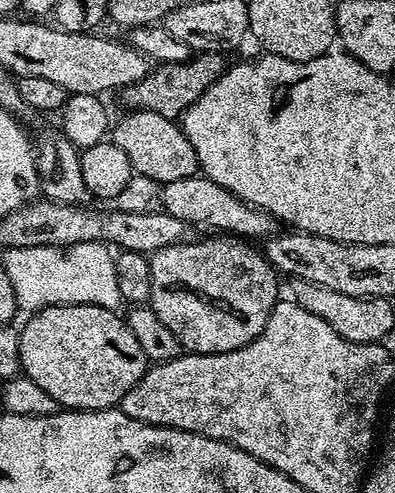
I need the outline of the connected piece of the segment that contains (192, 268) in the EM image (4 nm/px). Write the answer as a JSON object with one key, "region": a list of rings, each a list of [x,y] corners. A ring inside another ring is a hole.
{"region":[[[240,237],[208,238],[212,239],[200,239],[197,243],[175,243],[155,252],[150,259],[152,285],[156,288],[150,298],[152,311],[158,313],[158,321],[162,321],[162,325],[166,325],[166,329],[170,329],[174,337],[178,337],[181,348],[193,355],[217,355],[242,349],[247,343],[254,341],[258,333],[262,333],[268,314],[278,301],[278,272],[268,264],[263,250],[256,248],[255,251],[251,242]]]}

